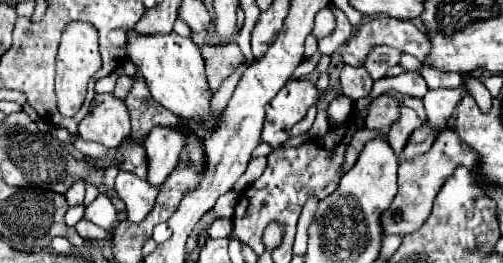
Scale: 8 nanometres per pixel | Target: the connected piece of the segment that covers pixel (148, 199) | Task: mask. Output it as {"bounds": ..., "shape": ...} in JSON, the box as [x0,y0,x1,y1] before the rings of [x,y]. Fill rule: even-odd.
{"bounds":[115,171,159,223],"shape":[[[119,171],[117,179],[115,179],[115,191],[127,207],[127,219],[133,223],[139,223],[147,217],[147,213],[153,209],[157,193],[159,193],[159,189],[155,189],[153,185],[147,185],[147,181],[139,179],[127,171]]]}

